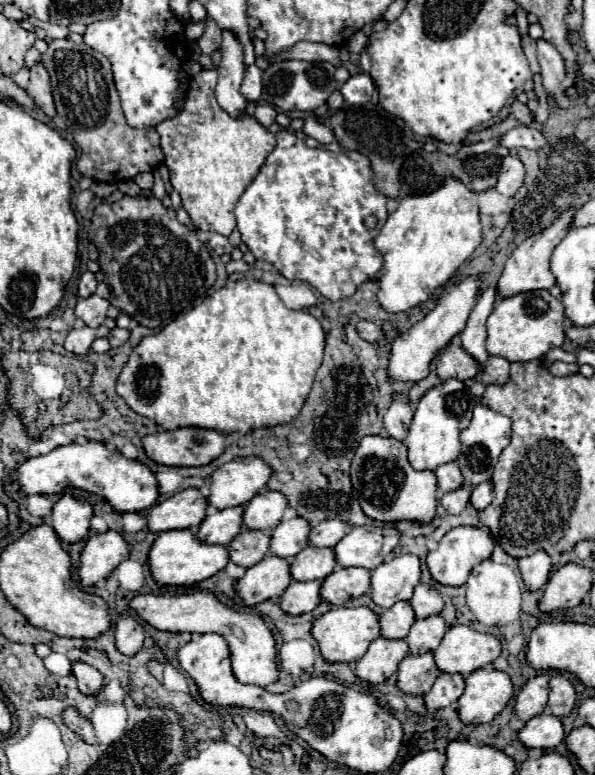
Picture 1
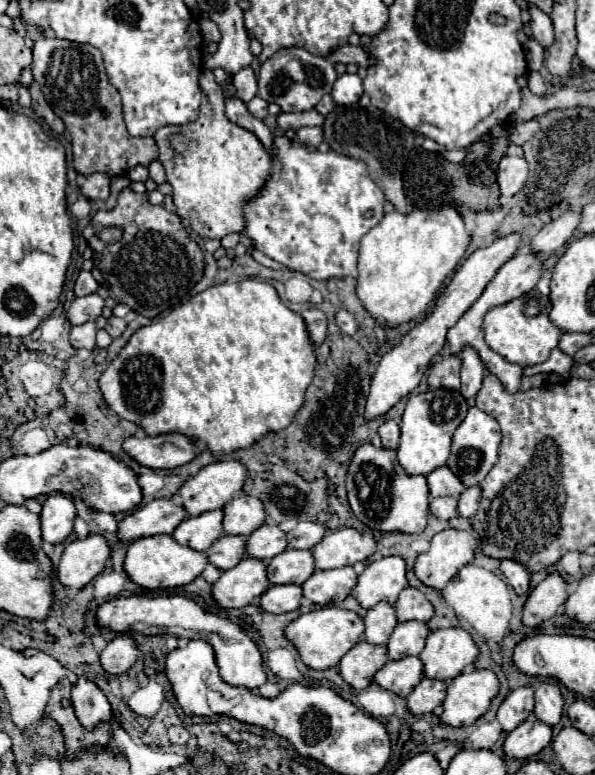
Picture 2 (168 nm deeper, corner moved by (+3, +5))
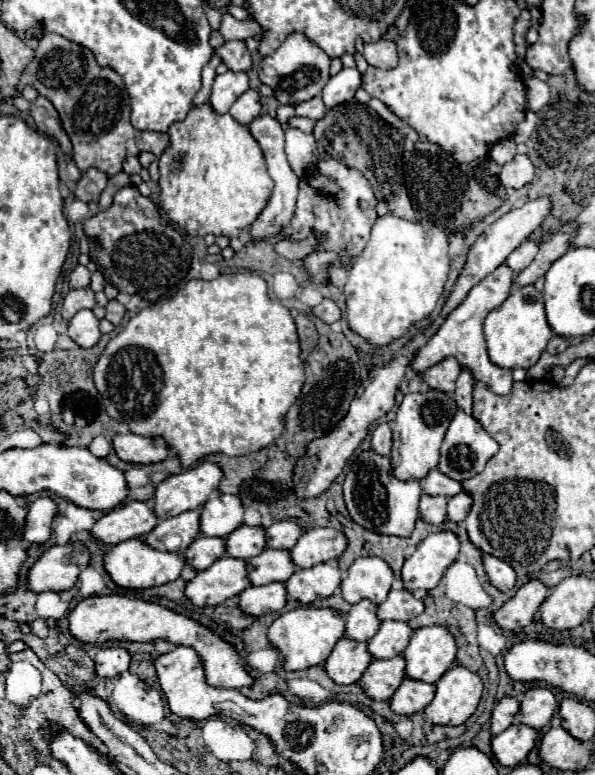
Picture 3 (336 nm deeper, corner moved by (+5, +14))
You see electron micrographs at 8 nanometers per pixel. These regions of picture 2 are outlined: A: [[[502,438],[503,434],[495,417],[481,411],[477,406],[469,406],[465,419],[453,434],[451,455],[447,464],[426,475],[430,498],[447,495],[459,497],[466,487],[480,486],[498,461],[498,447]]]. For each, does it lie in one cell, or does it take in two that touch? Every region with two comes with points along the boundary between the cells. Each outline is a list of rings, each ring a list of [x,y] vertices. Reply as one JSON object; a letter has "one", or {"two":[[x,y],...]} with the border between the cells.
{"A":{"two":[[447,464],[448,468],[465,487]]}}

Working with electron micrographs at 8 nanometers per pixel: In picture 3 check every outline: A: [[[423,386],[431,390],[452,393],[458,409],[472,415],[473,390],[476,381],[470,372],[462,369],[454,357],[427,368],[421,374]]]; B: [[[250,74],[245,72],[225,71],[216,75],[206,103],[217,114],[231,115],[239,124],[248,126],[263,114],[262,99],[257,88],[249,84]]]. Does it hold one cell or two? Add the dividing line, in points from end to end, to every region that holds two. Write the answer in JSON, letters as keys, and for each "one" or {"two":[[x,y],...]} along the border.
{"A":{"two":[[462,369],[458,373],[452,392]]},"B":{"two":[[252,87],[248,88],[230,106],[229,112]]}}

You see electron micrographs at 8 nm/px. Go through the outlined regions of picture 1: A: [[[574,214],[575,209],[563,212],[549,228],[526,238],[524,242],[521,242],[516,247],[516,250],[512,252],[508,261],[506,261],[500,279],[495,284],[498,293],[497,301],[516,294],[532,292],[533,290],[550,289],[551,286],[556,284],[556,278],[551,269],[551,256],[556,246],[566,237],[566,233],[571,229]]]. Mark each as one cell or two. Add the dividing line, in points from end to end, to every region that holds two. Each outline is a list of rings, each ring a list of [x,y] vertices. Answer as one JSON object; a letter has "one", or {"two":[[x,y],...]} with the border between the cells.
{"A":"one"}

